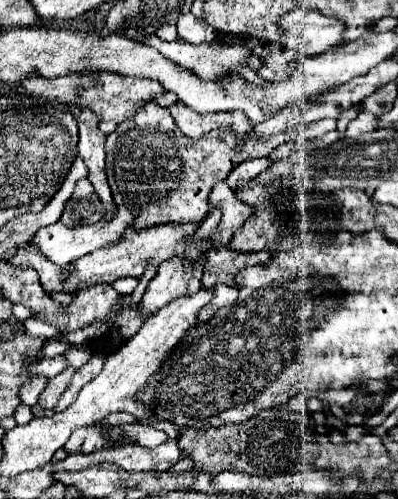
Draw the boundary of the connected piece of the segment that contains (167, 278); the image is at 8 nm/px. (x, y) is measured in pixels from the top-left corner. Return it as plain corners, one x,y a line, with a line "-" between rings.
206,253
192,261
190,269
184,269
184,259
186,257
176,257
170,259
168,263
162,263
158,267
156,277
148,283
146,293
140,301
140,313
144,319
152,317
156,311
160,311
162,307
166,307
168,303
172,303
174,299
182,297
182,295
194,295
196,291
200,291
202,283
202,259
206,257

